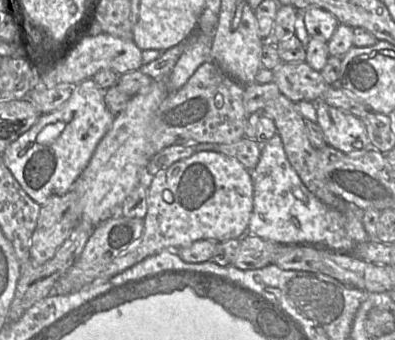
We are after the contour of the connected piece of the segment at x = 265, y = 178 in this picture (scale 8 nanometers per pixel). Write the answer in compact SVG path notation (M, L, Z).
M278 133L261 145L260 160L253 170L250 170L254 194L253 211L247 234L262 239L289 245L311 245L324 247L334 252L350 254L359 243L370 240L362 222L363 211L355 204L344 204L342 208L330 207L321 202L304 185L296 170L290 164Z

